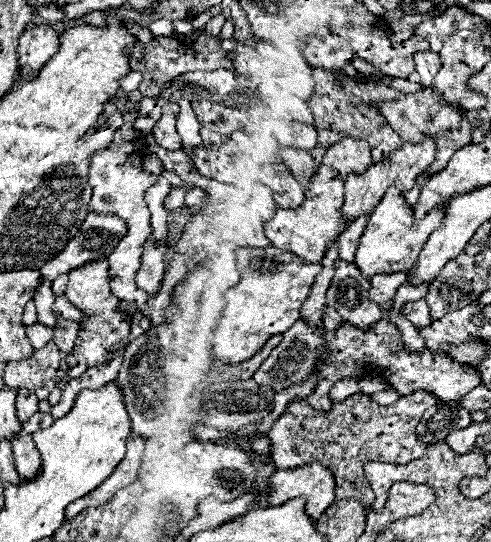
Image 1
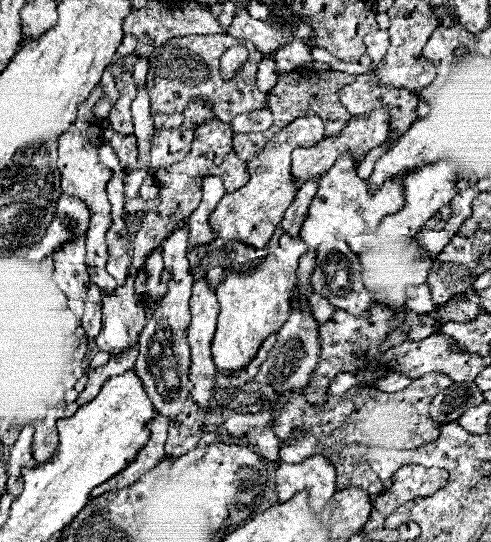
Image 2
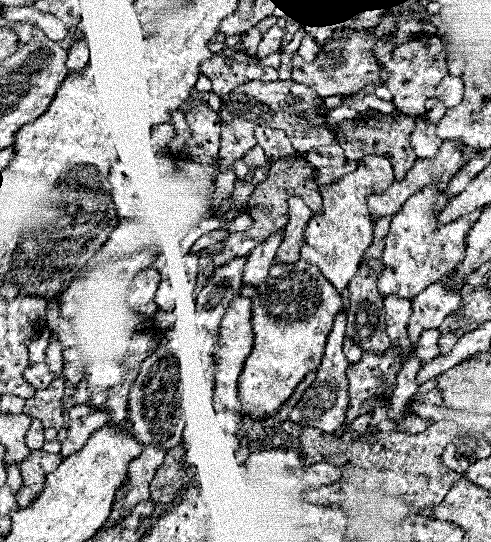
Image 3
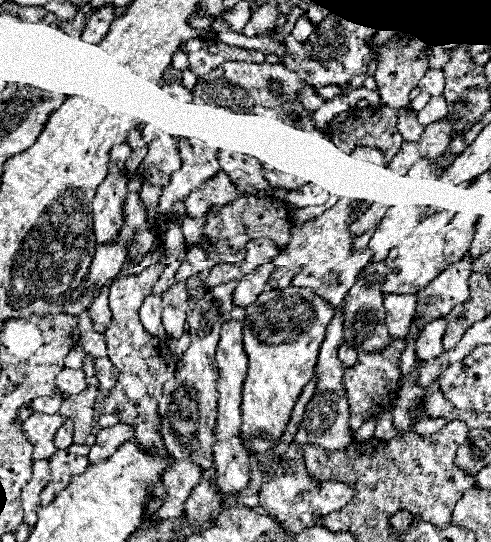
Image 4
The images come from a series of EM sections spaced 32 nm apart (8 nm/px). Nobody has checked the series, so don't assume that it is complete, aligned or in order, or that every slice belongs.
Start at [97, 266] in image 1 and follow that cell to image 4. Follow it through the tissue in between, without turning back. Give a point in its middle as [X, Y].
[144, 364]

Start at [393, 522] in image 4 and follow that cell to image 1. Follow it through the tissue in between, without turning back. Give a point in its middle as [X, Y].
[431, 539]

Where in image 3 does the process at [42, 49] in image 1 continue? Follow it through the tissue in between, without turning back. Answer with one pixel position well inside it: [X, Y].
[81, 54]

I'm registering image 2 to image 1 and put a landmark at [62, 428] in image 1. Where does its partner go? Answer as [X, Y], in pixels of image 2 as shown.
[86, 415]

